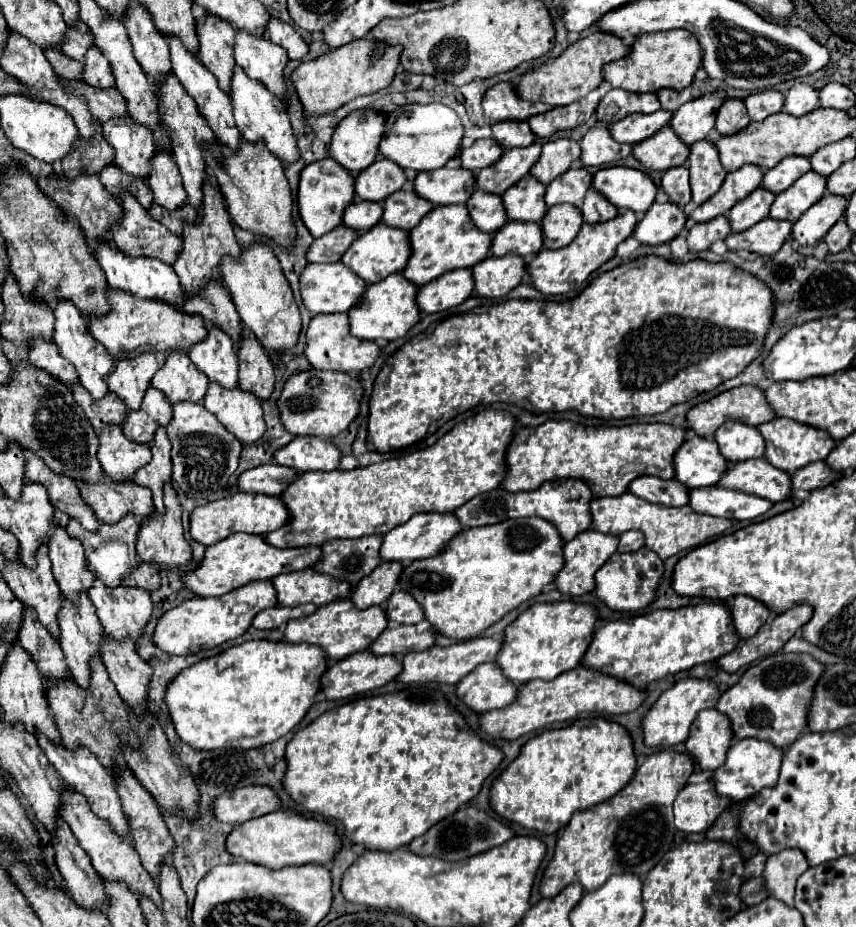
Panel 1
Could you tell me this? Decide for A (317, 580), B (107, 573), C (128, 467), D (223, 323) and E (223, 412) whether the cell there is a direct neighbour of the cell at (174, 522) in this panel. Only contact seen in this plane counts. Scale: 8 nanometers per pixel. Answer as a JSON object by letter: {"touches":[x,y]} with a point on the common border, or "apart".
{"A":"apart","B":{"touches":[137,542]},"C":"apart","D":"apart","E":"apart"}

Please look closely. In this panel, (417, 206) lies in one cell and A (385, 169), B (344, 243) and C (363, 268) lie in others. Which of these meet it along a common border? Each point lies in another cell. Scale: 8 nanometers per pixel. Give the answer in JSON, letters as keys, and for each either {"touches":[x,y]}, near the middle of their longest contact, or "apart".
{"A":{"touches":[391,194]},"B":"apart","C":{"touches":[393,227]}}

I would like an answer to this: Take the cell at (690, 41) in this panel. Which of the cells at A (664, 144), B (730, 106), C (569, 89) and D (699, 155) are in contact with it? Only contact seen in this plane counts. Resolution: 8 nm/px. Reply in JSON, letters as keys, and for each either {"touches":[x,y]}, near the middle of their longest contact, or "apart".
{"A":"apart","B":"apart","C":{"touches":[615,60]},"D":"apart"}

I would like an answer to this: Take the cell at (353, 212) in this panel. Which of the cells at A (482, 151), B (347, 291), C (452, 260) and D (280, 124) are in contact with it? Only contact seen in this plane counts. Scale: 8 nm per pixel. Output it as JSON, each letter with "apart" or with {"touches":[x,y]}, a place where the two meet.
{"A":"apart","B":"apart","C":"apart","D":"apart"}

